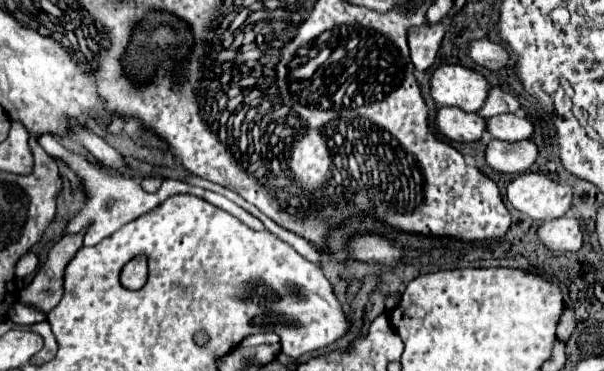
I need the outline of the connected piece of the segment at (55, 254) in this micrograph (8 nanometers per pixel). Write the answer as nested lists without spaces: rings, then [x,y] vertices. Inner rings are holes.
[[[82,233],[80,235],[66,235],[62,237],[50,251],[36,271],[34,279],[20,291],[20,299],[24,303],[36,305],[42,311],[52,311],[60,297],[62,297],[62,275],[74,253],[82,247]]]

